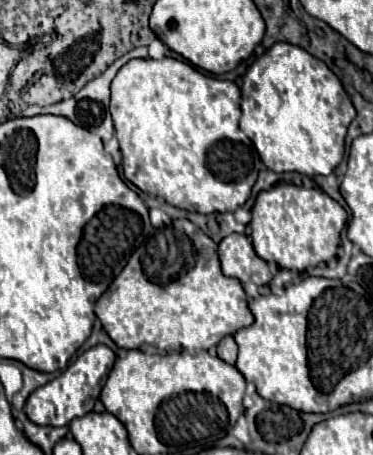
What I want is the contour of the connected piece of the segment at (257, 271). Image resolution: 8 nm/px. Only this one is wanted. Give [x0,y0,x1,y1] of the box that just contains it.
[218,234,272,286]

